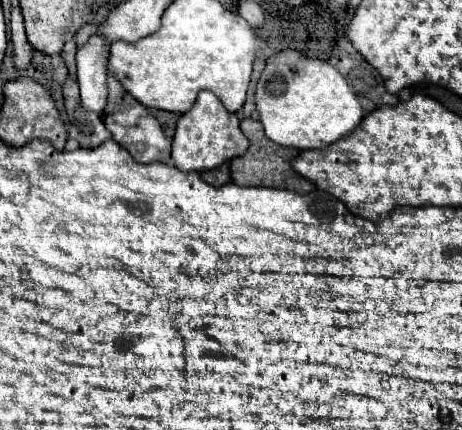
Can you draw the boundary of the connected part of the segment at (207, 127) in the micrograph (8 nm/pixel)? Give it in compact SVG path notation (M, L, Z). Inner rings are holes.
M203 90L197 96L193 108L177 122L177 132L173 136L173 164L185 172L207 172L221 166L223 162L243 156L247 148L249 140L243 136L237 116L227 112L213 92Z

